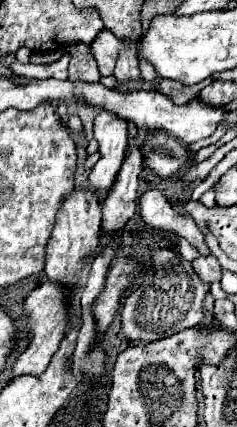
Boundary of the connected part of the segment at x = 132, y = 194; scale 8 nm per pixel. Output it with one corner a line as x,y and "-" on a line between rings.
133,134
129,136
127,154
123,166
117,174
117,182
113,184
109,196
101,204
101,236
111,234
113,230
121,230
127,220
135,214
135,200
137,200
137,176
143,168
141,148
135,146

